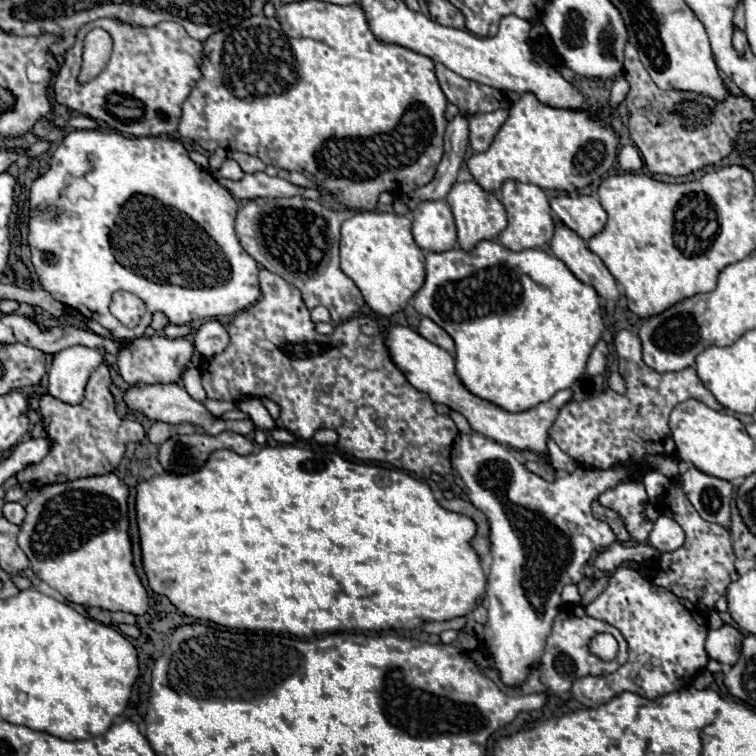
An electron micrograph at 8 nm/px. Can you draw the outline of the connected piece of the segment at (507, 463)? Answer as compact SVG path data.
M478 432L458 434L452 444L452 470L455 483L466 492L468 500L484 512L490 526L490 554L492 566L488 574L486 588L486 606L488 606L488 622L482 630L482 640L488 652L494 656L500 678L506 686L522 684L530 668L538 664L538 656L542 654L542 644L546 644L546 636L550 634L552 620L558 614L560 592L568 584L582 582L584 568L590 558L604 546L616 542L612 528L594 518L590 512L592 500L596 500L604 490L612 488L622 476L626 476L626 468L616 470L598 470L598 468L576 468L572 474L562 474L554 482L546 482L540 476L526 470L520 458Z

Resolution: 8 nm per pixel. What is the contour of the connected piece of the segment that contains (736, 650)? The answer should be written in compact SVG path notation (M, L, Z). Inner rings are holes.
M724 624L722 628L708 632L706 652L712 660L724 666L732 666L740 656L740 648L742 648L742 634L736 628Z

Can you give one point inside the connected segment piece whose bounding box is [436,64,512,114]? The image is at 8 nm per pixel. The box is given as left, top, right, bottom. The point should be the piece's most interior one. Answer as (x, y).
(470, 97)

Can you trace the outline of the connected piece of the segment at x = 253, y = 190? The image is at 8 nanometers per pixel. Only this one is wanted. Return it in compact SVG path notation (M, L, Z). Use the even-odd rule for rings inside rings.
M254 172L244 174L240 180L226 180L218 178L218 182L236 198L236 200L252 200L252 198L282 198L282 196L306 196L306 198L318 198L318 190L302 190L288 180L282 178L270 178L266 172Z

